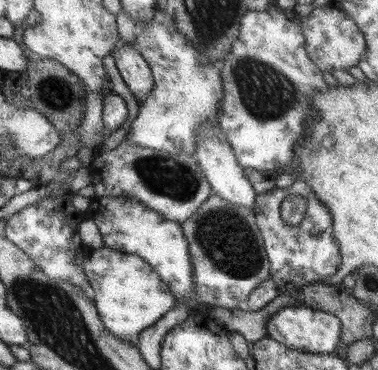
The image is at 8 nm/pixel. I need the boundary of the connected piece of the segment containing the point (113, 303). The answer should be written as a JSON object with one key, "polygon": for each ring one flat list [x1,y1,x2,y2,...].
{"polygon":[[103,246,100,249,88,250,82,267,95,291,93,302,105,328,119,340,136,344,139,334,145,328,154,325,178,303,168,284,146,260,137,255]]}

